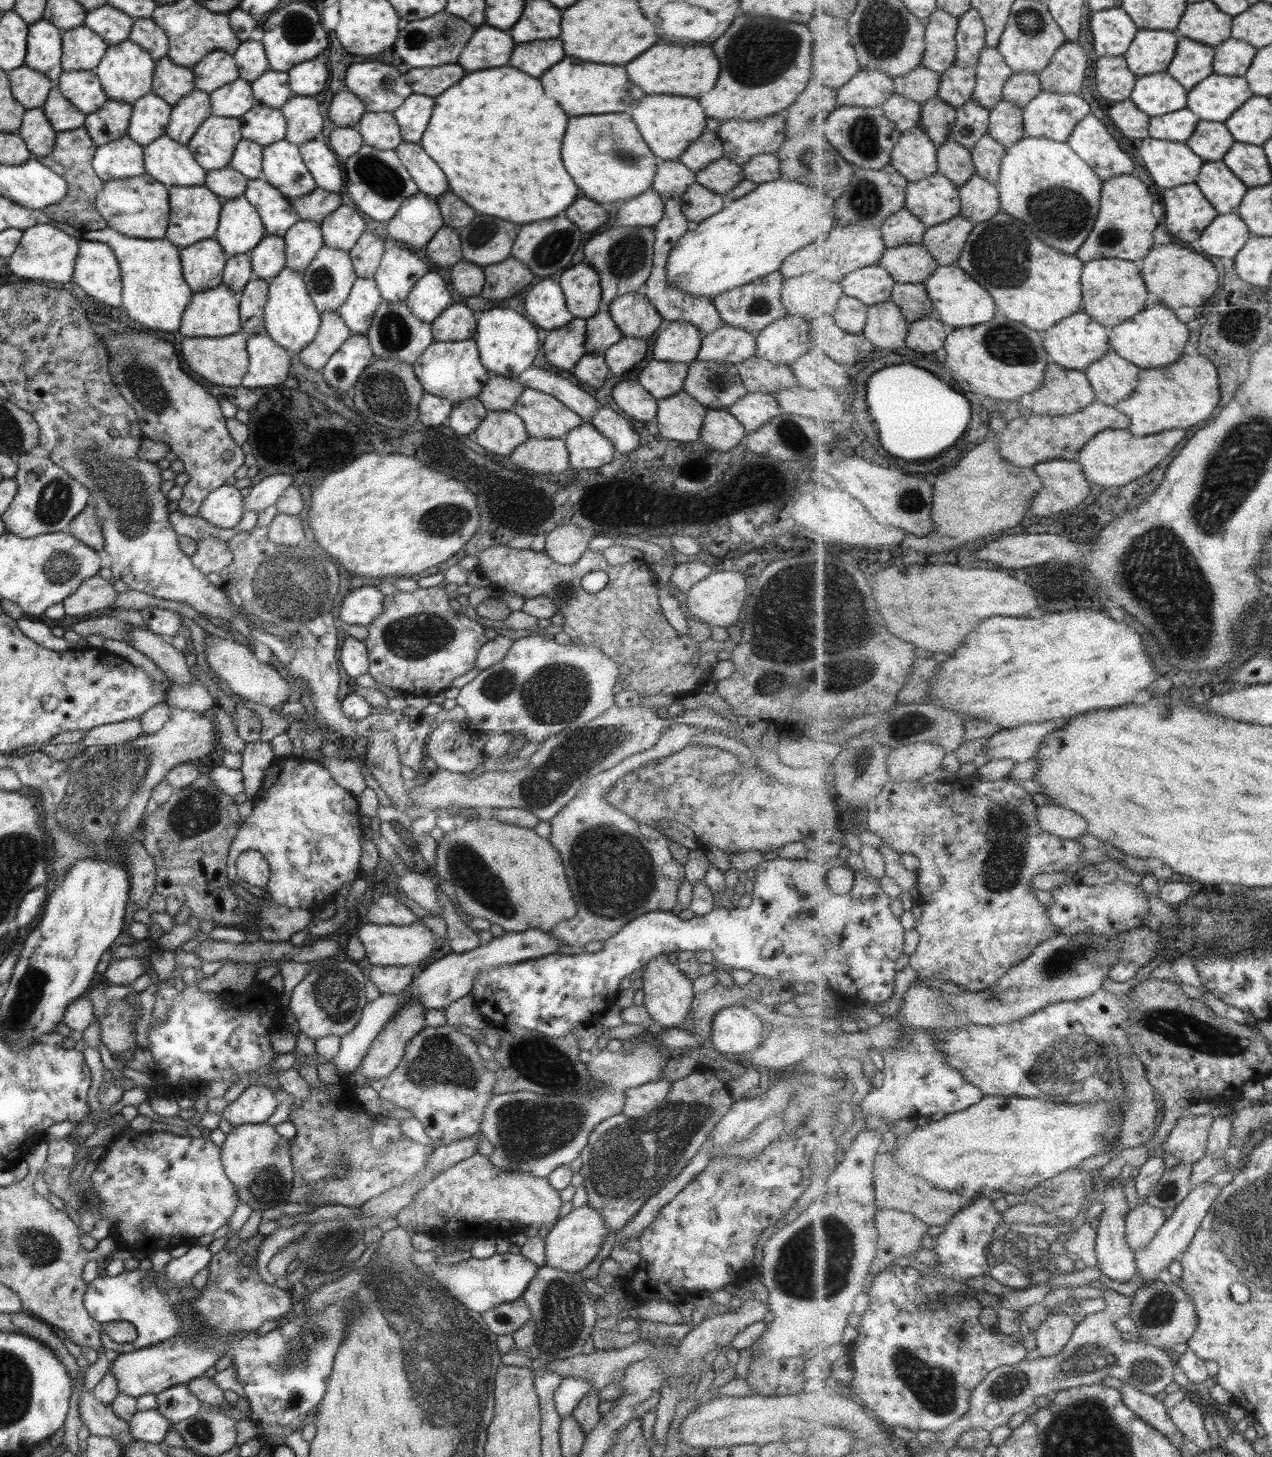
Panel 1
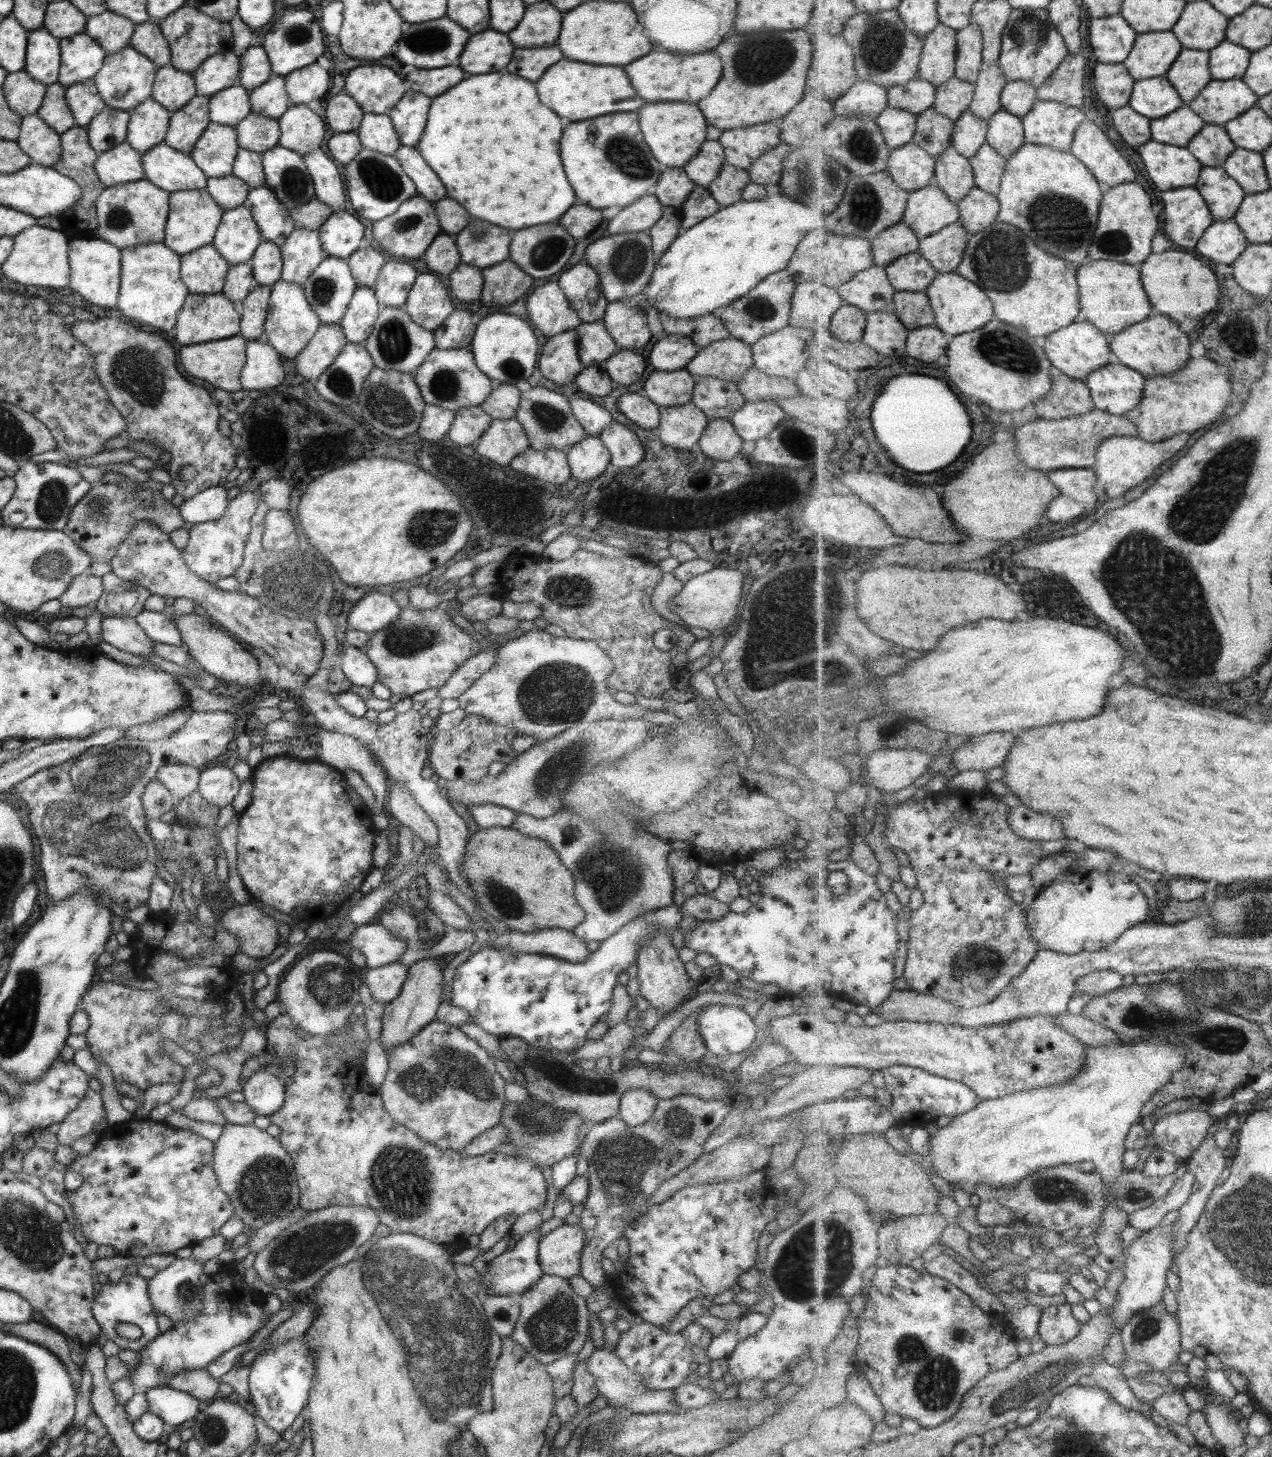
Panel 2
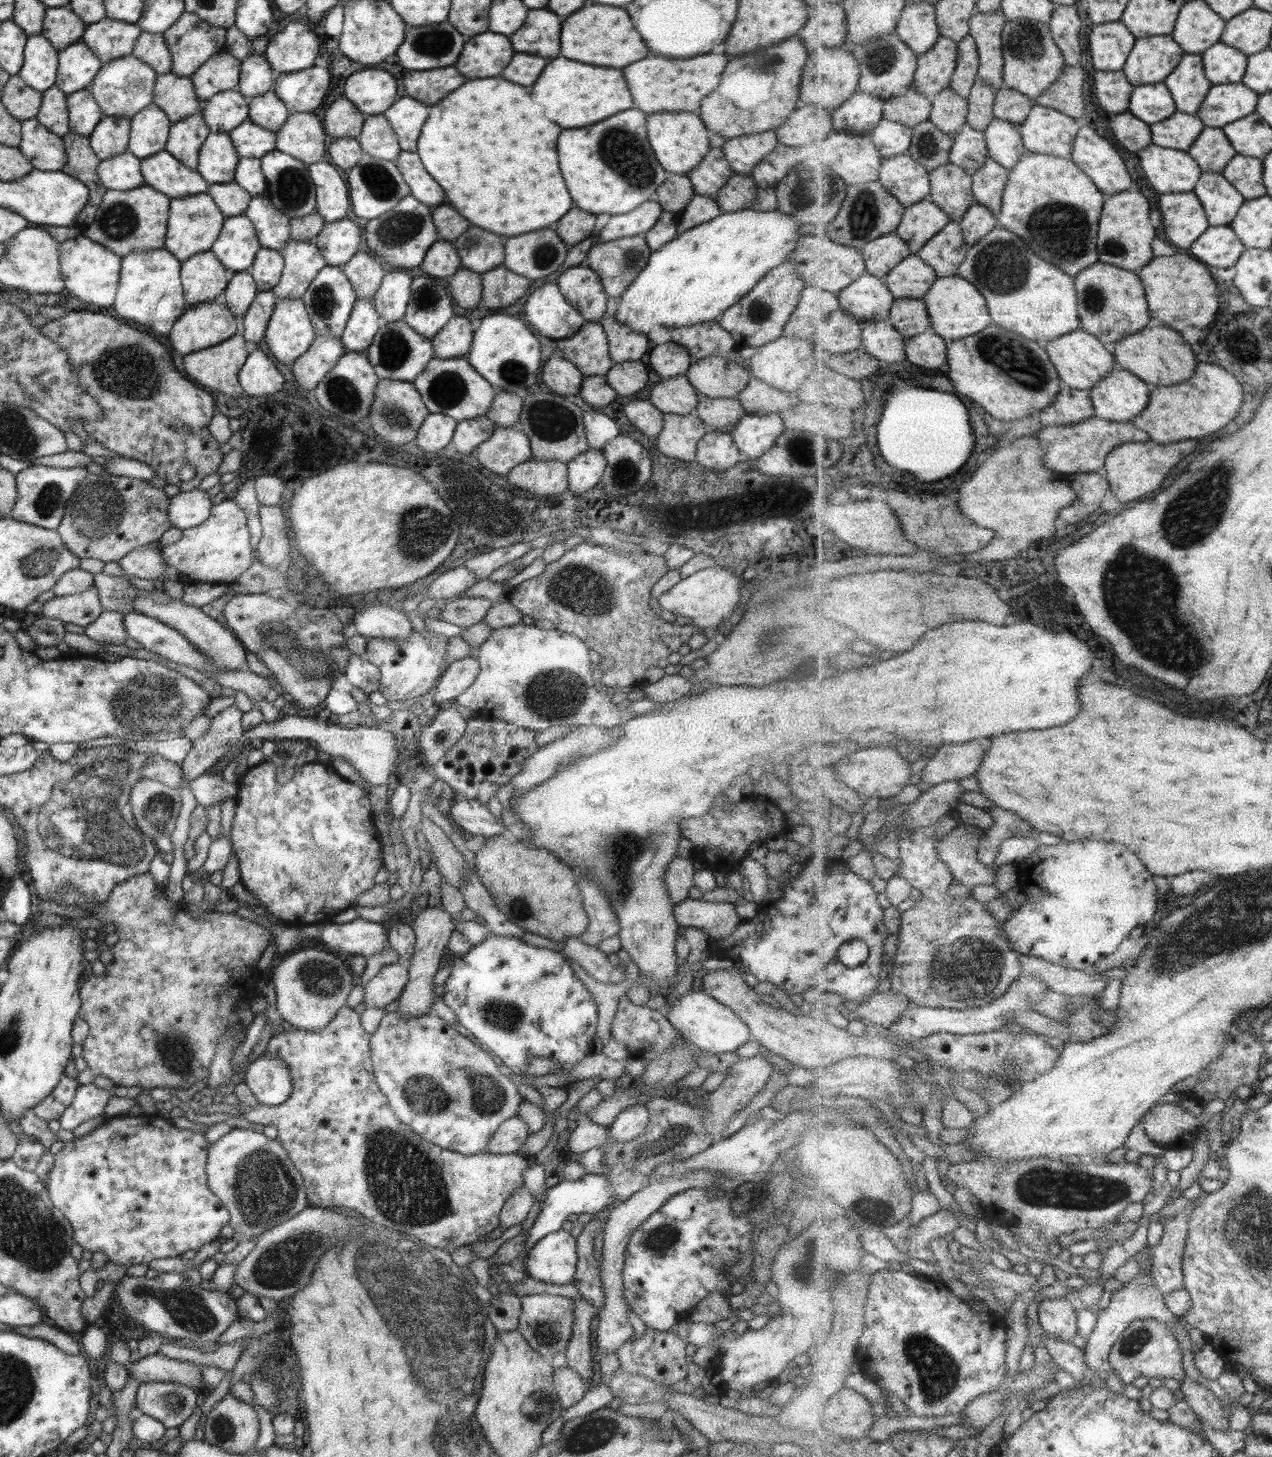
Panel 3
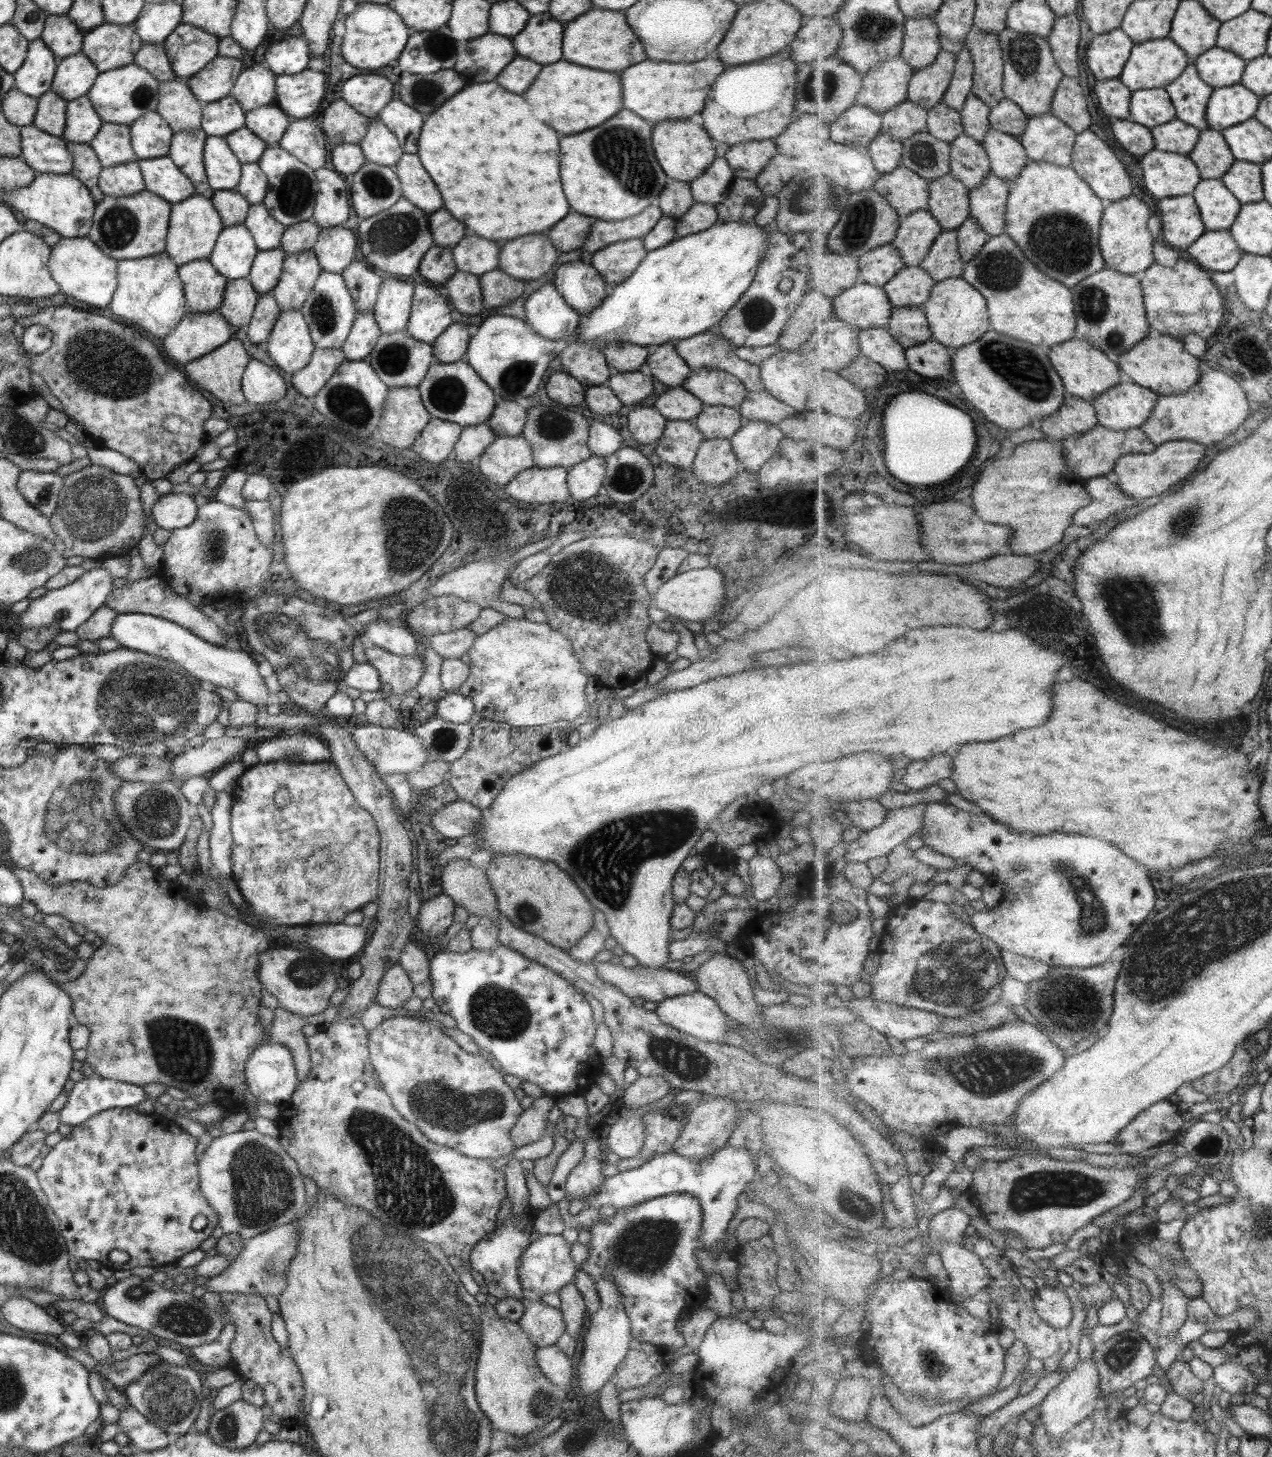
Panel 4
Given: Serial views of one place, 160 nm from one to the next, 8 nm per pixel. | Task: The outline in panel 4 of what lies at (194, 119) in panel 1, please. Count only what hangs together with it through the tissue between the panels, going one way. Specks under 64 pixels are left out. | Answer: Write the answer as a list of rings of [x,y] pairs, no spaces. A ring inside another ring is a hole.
[[[201,130],[172,133],[167,156],[193,185],[193,195],[210,200],[214,190],[209,188],[203,166],[203,143],[206,134]]]

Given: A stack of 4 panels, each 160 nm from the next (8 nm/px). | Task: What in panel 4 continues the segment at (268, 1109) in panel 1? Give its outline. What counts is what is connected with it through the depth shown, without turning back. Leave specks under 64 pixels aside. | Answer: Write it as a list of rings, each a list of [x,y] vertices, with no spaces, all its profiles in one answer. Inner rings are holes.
[[[275,1041],[255,1048],[244,1066],[245,1084],[258,1100],[279,1105],[295,1092],[298,1080],[291,1052]]]

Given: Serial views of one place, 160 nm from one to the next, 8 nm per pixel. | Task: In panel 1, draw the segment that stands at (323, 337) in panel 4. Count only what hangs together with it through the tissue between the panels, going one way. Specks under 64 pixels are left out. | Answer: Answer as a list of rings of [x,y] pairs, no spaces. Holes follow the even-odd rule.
[[[325,245],[301,275],[307,294],[319,313],[336,312],[347,300],[357,277],[348,253]]]

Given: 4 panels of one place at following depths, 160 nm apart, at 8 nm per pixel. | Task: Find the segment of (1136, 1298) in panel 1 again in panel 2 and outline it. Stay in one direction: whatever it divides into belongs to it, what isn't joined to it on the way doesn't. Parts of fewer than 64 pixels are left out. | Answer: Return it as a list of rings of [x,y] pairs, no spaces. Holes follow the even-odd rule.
[[[1160,1302],[1153,1308],[1140,1310],[1121,1330],[1121,1340],[1124,1354],[1136,1360],[1154,1366],[1157,1371],[1166,1372],[1171,1366],[1179,1362],[1179,1354],[1183,1352],[1182,1334],[1178,1317],[1173,1317],[1165,1304]]]

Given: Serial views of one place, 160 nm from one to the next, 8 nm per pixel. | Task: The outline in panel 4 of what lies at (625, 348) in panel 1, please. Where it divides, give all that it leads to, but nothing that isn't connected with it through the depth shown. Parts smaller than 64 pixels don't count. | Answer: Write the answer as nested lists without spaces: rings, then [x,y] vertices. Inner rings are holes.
[[[645,370],[614,372],[605,386],[621,401],[622,406],[635,405],[653,392],[652,377]]]

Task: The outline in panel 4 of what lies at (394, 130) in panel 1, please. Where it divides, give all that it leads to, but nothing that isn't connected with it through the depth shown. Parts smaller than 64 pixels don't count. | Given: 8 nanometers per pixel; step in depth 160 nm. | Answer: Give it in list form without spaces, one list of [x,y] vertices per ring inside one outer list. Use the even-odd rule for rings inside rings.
[[[376,117],[369,120],[367,132],[358,145],[366,161],[389,168],[397,164],[403,153],[395,135]]]

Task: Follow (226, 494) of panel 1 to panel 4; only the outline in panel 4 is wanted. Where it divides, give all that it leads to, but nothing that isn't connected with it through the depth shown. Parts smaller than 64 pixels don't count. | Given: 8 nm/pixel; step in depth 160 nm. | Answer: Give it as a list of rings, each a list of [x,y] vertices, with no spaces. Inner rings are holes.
[[[185,493],[161,495],[151,509],[157,527],[169,532],[189,526],[195,520],[195,514],[197,507],[191,496]]]

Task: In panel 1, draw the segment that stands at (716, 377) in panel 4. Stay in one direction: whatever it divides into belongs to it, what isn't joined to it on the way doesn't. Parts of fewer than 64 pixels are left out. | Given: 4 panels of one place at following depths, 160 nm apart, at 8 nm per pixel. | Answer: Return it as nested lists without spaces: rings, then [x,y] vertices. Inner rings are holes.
[[[724,324],[711,334],[701,336],[701,344],[694,360],[714,360],[737,365],[754,356],[754,334]]]

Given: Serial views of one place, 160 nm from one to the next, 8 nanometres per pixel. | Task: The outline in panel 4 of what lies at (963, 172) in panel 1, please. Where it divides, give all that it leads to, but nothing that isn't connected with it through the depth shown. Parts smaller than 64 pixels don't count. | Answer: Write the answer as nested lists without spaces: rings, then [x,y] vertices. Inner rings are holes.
[[[952,173],[931,181],[928,210],[945,231],[958,230],[972,216],[970,191]]]

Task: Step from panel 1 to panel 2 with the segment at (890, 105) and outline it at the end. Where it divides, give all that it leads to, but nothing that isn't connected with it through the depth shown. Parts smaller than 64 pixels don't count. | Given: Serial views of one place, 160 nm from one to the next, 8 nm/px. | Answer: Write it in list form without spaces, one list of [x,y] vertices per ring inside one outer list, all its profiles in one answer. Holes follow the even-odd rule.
[[[887,107],[877,118],[889,150],[912,142],[917,132],[917,114],[903,108]]]

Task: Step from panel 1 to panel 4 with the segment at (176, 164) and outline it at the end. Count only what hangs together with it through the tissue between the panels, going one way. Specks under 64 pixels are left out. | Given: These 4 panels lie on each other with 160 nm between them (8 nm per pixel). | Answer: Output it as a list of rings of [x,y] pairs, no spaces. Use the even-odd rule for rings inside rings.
[[[167,155],[138,159],[136,163],[142,174],[144,190],[160,196],[170,205],[193,195],[193,185]]]

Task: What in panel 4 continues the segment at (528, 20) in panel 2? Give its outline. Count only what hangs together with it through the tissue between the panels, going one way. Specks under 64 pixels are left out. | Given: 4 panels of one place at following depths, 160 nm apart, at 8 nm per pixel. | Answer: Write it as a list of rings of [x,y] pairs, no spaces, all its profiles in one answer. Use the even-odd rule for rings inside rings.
[[[549,12],[531,16],[525,28],[511,37],[517,57],[533,60],[537,64],[553,64],[561,60],[561,24]]]

